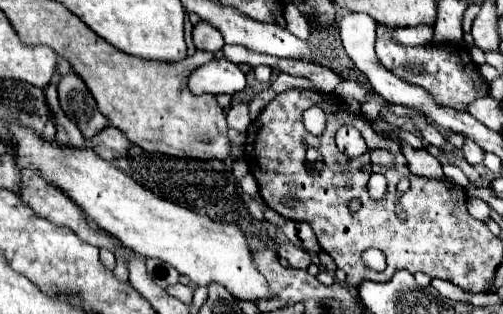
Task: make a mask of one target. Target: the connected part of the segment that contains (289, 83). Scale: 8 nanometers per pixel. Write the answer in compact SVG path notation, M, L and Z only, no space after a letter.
M281 73L278 80L271 85L271 88L276 94L295 88L315 90L314 84L309 79L291 76L286 73Z

